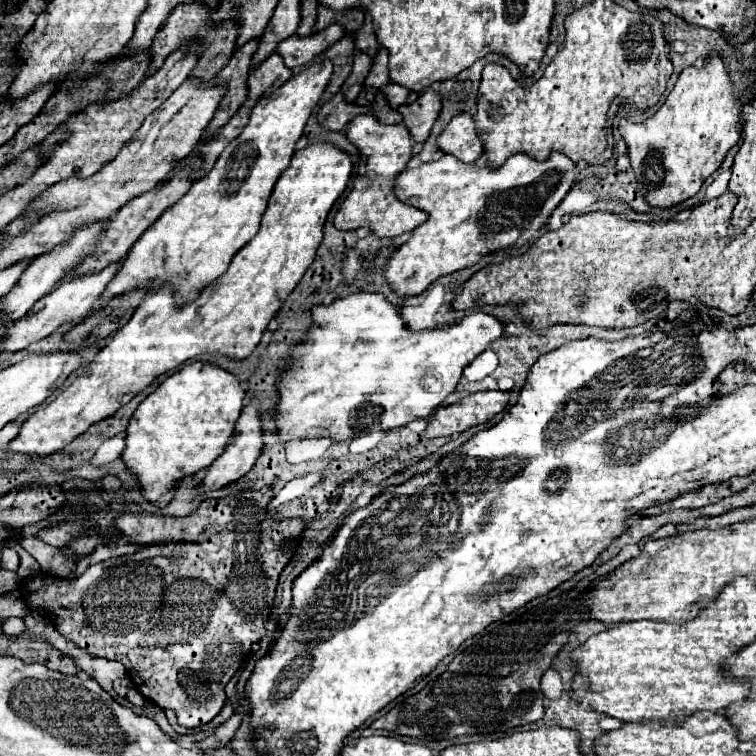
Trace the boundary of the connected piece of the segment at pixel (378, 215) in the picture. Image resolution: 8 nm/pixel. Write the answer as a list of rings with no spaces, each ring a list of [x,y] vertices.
[[[358,115],[348,123],[344,133],[348,141],[354,143],[360,155],[366,159],[364,175],[370,179],[370,183],[354,183],[352,193],[344,199],[344,203],[340,205],[334,217],[334,227],[342,231],[368,227],[376,237],[386,237],[386,239],[394,239],[398,235],[414,231],[414,227],[426,221],[426,213],[410,205],[404,205],[394,197],[394,179],[412,159],[412,137],[406,131],[406,127],[382,125],[374,115]]]

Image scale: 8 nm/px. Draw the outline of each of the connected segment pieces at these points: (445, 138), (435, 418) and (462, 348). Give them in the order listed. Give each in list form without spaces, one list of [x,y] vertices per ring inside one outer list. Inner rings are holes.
[[[456,115],[452,123],[440,133],[438,149],[454,155],[462,163],[474,163],[482,155],[482,141],[474,127],[472,115]]]
[[[482,391],[466,395],[454,405],[440,407],[428,421],[426,437],[448,437],[452,433],[462,433],[474,425],[488,423],[496,413],[506,409],[508,399],[508,391]]]
[[[352,293],[346,299],[336,299],[328,307],[312,307],[310,313],[314,322],[307,336],[298,346],[292,347],[288,363],[276,379],[280,399],[274,407],[274,419],[276,433],[284,443],[310,437],[330,437],[334,443],[342,443],[358,437],[362,431],[388,431],[404,427],[414,419],[430,417],[432,411],[456,391],[464,367],[470,365],[490,343],[500,339],[504,329],[492,315],[474,311],[450,329],[410,331],[402,323],[400,311],[380,293]]]

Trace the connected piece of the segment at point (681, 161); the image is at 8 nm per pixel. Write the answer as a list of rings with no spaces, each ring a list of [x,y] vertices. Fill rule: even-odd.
[[[712,55],[702,67],[686,67],[660,111],[646,123],[620,123],[620,135],[628,145],[630,165],[636,173],[638,191],[650,207],[674,207],[694,197],[704,179],[708,179],[724,161],[726,153],[740,141],[740,113],[744,101],[738,101],[724,61]]]

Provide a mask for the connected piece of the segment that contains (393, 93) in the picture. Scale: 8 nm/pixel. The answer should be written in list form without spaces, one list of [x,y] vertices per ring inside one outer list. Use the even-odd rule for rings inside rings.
[[[390,83],[390,85],[382,87],[382,93],[386,95],[386,99],[388,99],[392,109],[398,109],[400,105],[404,105],[408,101],[408,95],[410,95],[408,89],[404,89],[404,87],[396,85],[396,83]]]

